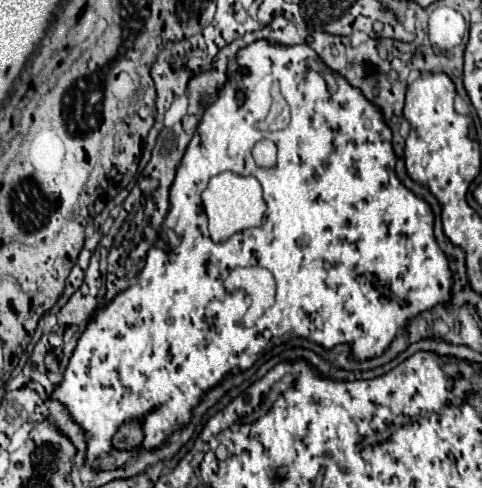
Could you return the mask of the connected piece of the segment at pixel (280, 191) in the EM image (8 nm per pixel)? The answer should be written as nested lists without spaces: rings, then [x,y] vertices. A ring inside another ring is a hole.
[[[263,38],[251,42],[249,46],[245,46],[237,52],[233,64],[227,68],[227,78],[229,78],[227,84],[223,84],[213,98],[205,100],[205,110],[203,110],[201,122],[197,124],[197,130],[195,130],[195,134],[183,154],[181,164],[177,166],[177,174],[171,184],[169,214],[165,218],[163,228],[173,228],[173,232],[179,238],[179,244],[177,246],[165,244],[163,248],[151,246],[147,252],[145,266],[139,270],[135,282],[127,290],[119,292],[113,300],[109,300],[107,304],[99,306],[93,312],[93,316],[87,320],[87,326],[85,326],[85,330],[73,350],[73,356],[63,372],[63,380],[51,392],[51,400],[59,400],[65,406],[65,410],[69,412],[71,420],[75,424],[79,424],[81,430],[85,432],[85,442],[87,442],[85,468],[89,468],[89,470],[91,470],[91,462],[95,462],[95,458],[99,454],[115,450],[111,440],[113,440],[117,428],[123,426],[125,422],[131,422],[131,420],[139,420],[139,424],[141,424],[141,430],[143,430],[141,448],[143,450],[153,452],[153,450],[165,446],[173,432],[181,430],[183,426],[187,426],[191,422],[191,410],[199,404],[199,398],[209,388],[219,384],[235,368],[237,370],[251,368],[251,364],[255,362],[255,356],[261,354],[263,348],[267,348],[269,340],[273,340],[273,338],[279,338],[279,342],[291,340],[291,338],[307,338],[307,340],[323,346],[325,350],[331,350],[339,344],[349,344],[355,360],[373,360],[373,358],[383,356],[385,350],[395,340],[395,336],[407,328],[407,318],[415,318],[421,312],[425,312],[437,304],[449,304],[453,298],[453,276],[455,274],[451,270],[451,258],[441,250],[441,246],[433,234],[433,224],[435,224],[433,210],[425,200],[417,198],[411,190],[407,190],[399,182],[399,178],[395,174],[395,152],[393,152],[393,144],[391,144],[391,128],[387,128],[387,124],[383,124],[383,112],[379,112],[379,108],[375,108],[375,104],[371,104],[371,100],[367,100],[363,96],[363,92],[359,92],[359,88],[351,88],[351,84],[347,84],[347,80],[343,80],[343,76],[339,76],[337,72],[331,72],[331,68],[327,68],[323,64],[323,60],[319,60],[319,54],[309,44],[285,46],[285,44],[263,40]],[[273,80],[279,80],[283,98],[291,106],[291,122],[289,122],[289,128],[285,128],[281,132],[259,132],[253,128],[253,124],[263,120],[265,114],[269,112]],[[261,138],[273,138],[273,142],[277,144],[279,162],[275,168],[259,168],[251,156],[255,142]],[[215,172],[239,172],[239,176],[255,176],[263,184],[263,198],[267,202],[267,216],[265,216],[263,224],[251,232],[241,232],[239,236],[227,240],[227,244],[211,244],[211,240],[207,240],[207,216],[203,216],[203,204],[199,204],[199,192],[203,192],[203,184],[207,184],[207,180],[211,180],[211,176],[215,176]],[[257,264],[267,270],[275,270],[275,280],[277,280],[275,304],[253,326],[241,326],[235,320],[233,300],[227,302],[227,298],[225,298],[223,282],[233,268],[257,266]],[[289,304],[305,304],[305,336],[289,336],[289,326],[293,326],[293,324],[289,324]]]

